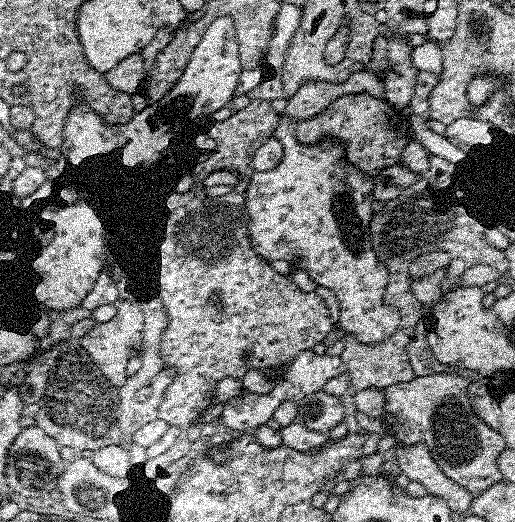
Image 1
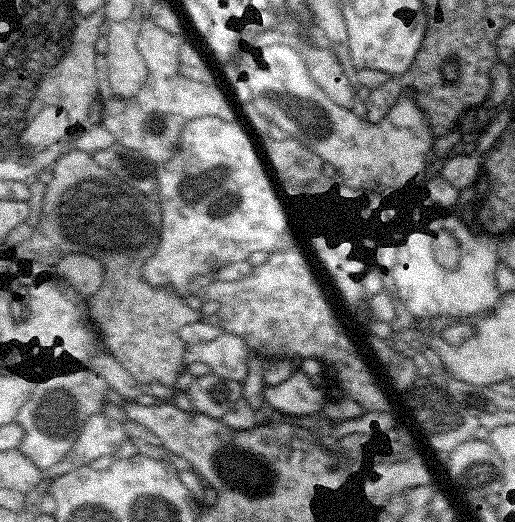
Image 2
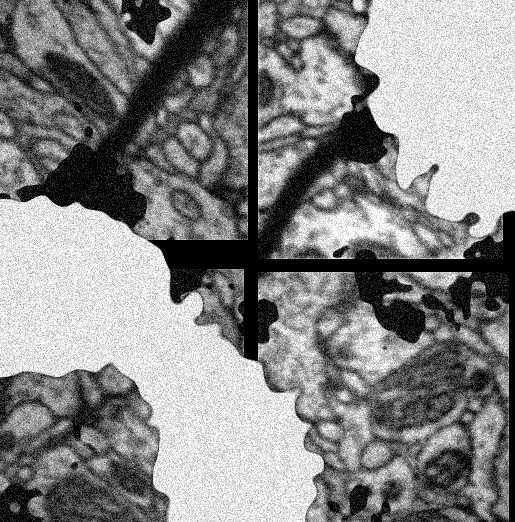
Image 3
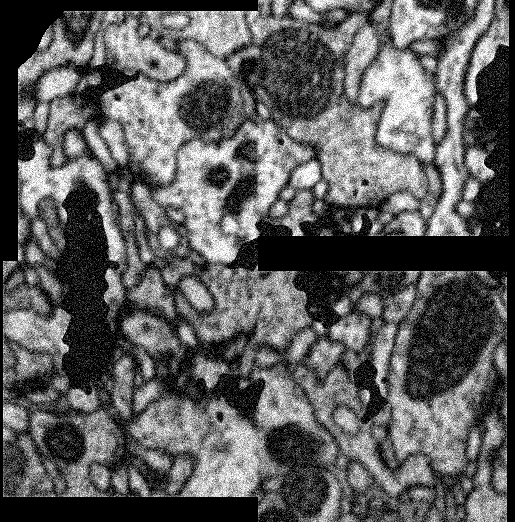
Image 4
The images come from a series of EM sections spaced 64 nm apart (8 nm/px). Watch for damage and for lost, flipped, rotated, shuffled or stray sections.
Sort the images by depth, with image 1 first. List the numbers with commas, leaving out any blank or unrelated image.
1, 3, 2, 4

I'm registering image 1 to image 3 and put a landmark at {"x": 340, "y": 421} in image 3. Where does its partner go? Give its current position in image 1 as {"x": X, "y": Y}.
{"x": 145, "y": 422}

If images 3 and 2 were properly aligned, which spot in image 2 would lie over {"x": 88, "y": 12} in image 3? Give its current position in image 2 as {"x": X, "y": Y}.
{"x": 326, "y": 47}

